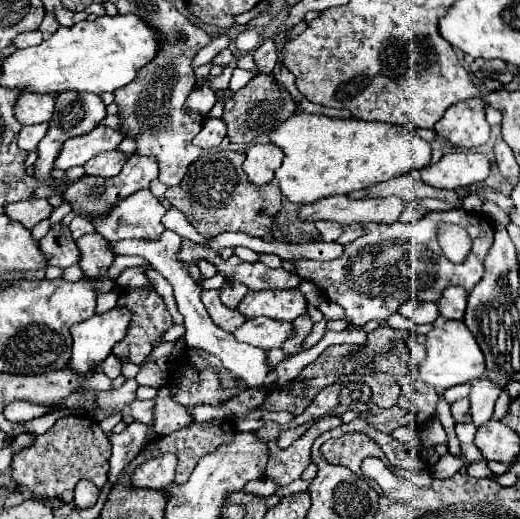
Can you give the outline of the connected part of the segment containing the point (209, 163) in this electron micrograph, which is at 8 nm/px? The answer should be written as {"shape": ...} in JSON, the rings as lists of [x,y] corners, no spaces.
{"shape":[[[210,150],[204,158],[190,164],[184,180],[176,188],[168,188],[164,198],[186,214],[188,222],[204,236],[222,232],[244,232],[250,236],[266,236],[272,232],[272,218],[282,210],[282,194],[278,186],[254,186],[242,170],[244,154],[232,150]]]}

